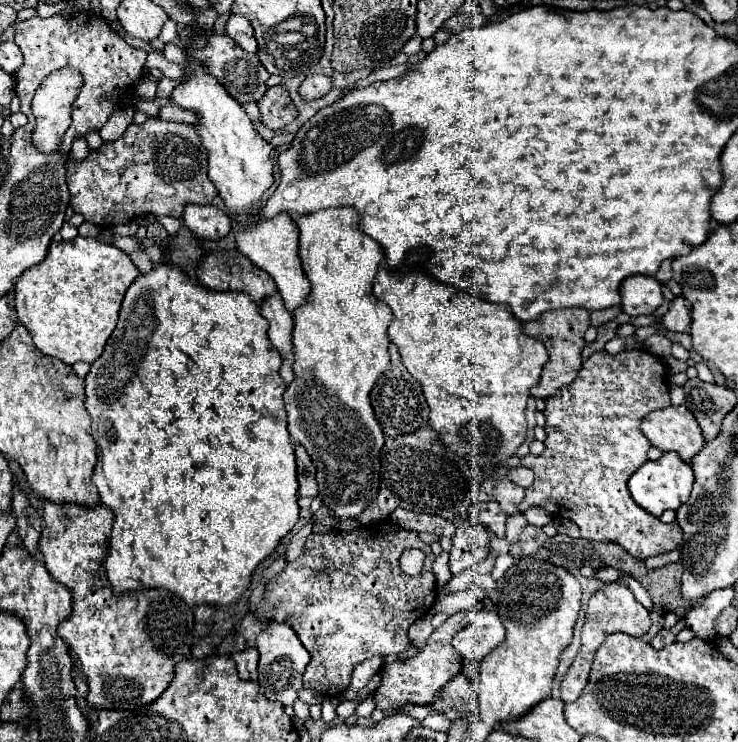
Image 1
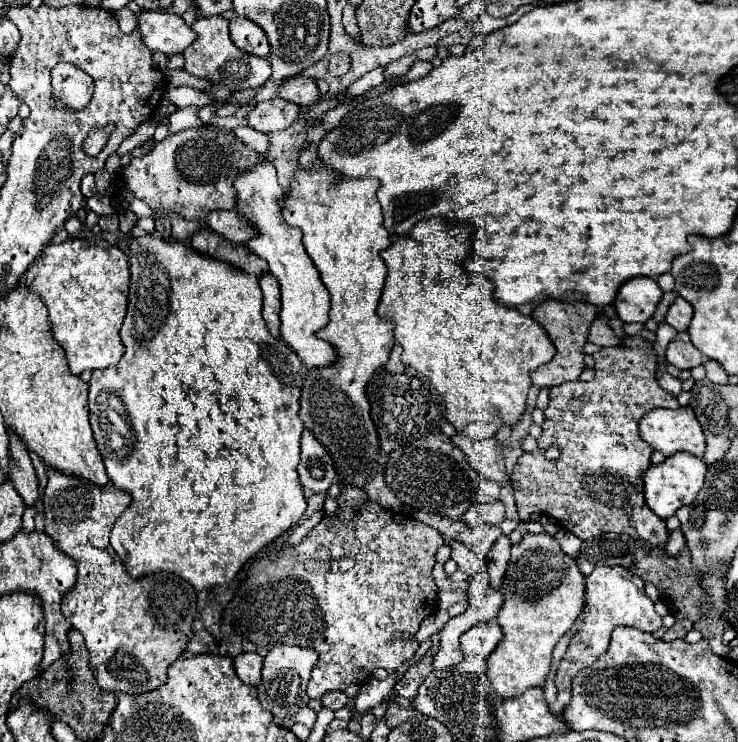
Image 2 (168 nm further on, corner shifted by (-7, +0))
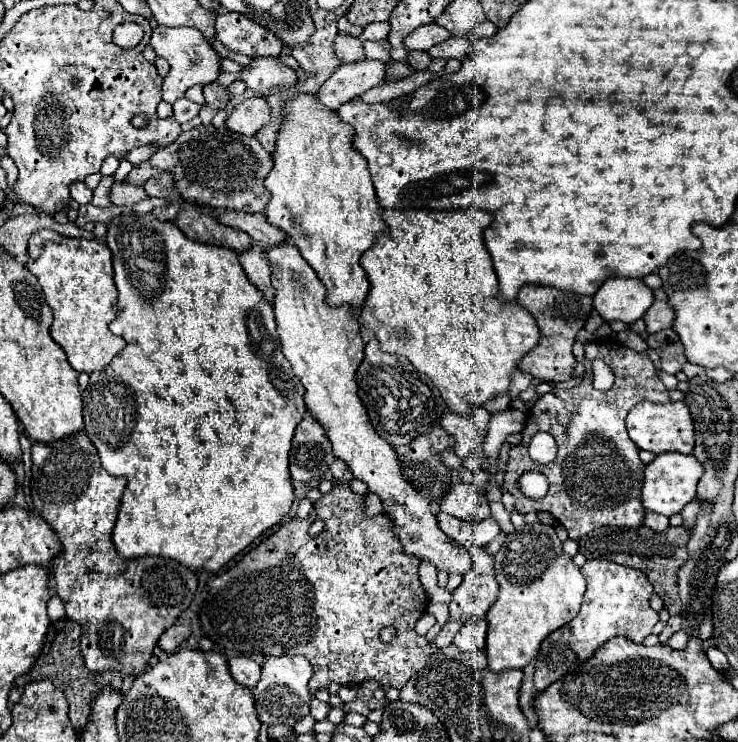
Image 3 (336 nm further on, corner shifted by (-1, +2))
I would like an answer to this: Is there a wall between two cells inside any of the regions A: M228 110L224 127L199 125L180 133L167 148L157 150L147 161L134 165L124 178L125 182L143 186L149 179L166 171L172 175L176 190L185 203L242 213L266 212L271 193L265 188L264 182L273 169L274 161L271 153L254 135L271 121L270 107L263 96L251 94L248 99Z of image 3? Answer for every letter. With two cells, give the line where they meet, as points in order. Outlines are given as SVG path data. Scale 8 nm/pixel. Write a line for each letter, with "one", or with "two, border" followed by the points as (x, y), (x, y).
A: two, border (224, 127), (236, 133), (253, 136)

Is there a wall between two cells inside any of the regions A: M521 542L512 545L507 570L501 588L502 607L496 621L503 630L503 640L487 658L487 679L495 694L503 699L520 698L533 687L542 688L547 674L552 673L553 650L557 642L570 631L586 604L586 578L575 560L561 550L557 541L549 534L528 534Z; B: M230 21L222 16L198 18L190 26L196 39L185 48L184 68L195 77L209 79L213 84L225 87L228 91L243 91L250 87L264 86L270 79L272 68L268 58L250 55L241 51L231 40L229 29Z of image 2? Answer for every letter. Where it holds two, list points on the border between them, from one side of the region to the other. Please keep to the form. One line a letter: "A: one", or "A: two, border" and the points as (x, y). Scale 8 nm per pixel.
A: one
B: one

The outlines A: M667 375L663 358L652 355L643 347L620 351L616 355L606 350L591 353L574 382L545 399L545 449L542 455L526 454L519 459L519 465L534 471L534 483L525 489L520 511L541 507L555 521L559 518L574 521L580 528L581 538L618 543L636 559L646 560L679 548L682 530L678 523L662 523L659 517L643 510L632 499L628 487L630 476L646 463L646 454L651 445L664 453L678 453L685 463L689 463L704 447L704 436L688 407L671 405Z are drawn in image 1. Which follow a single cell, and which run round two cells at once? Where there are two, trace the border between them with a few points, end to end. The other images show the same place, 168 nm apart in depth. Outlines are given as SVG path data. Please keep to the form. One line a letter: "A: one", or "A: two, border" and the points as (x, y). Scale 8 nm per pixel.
A: two, border (671, 405), (650, 411), (641, 419), (639, 430), (650, 445)

